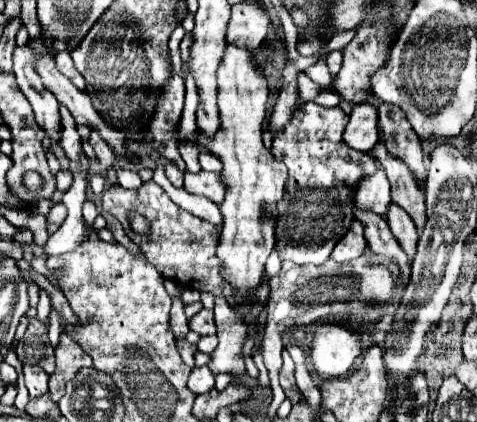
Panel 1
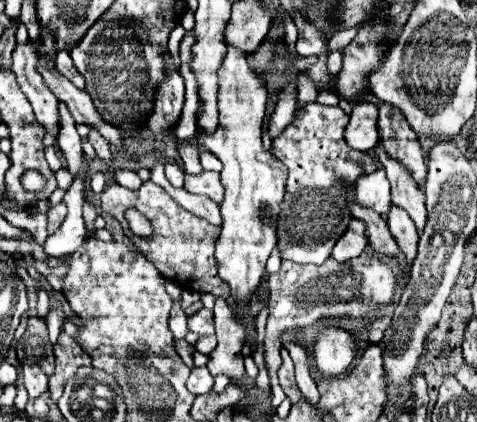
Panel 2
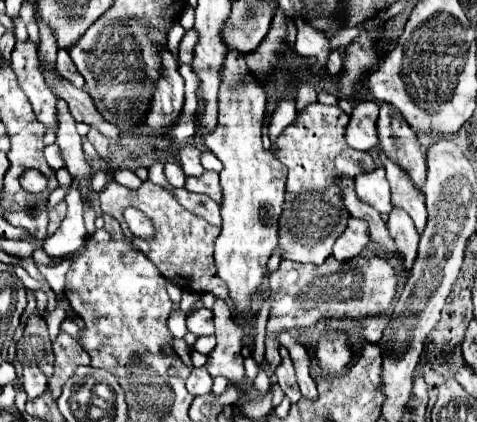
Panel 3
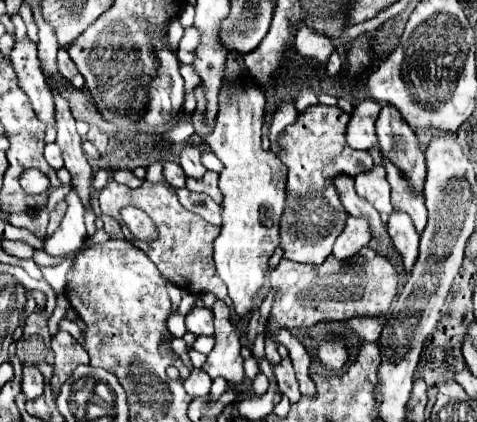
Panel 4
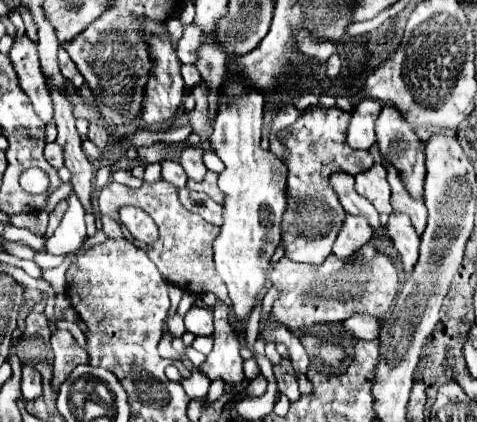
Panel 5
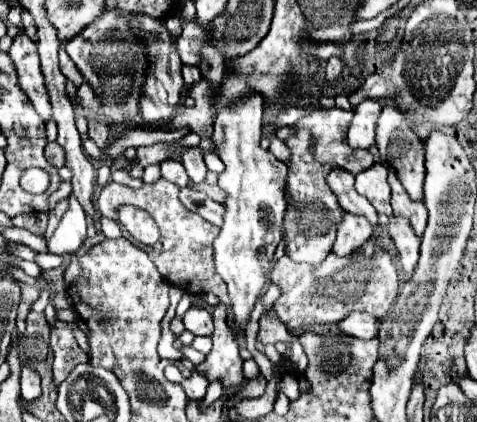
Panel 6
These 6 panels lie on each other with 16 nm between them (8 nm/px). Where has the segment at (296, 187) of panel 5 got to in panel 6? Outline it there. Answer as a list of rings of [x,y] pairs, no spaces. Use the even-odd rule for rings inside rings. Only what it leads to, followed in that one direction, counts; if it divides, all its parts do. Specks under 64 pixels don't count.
[[[336,106],[322,110],[314,108],[306,118],[298,120],[292,126],[294,134],[284,140],[284,144],[290,148],[290,158],[286,160],[290,202],[284,214],[282,232],[286,238],[286,256],[294,262],[320,264],[332,252],[332,244],[336,240],[338,224],[344,218],[344,210],[338,204],[336,194],[330,192],[330,186],[326,184],[326,174],[332,170],[358,174],[374,164],[374,158],[368,150],[352,150],[344,140],[354,110],[343,110]]]

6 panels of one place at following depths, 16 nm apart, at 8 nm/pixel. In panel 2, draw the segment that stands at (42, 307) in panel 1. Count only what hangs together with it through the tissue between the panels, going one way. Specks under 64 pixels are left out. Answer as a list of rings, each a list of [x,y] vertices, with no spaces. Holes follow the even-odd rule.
[[[38,290],[37,292],[37,316],[46,322],[47,316],[50,312],[49,309],[49,297],[44,290]]]

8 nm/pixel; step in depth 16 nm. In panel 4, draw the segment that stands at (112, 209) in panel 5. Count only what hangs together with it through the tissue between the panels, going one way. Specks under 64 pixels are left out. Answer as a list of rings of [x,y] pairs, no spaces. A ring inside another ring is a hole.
[[[108,182],[108,186],[100,192],[102,214],[108,214],[108,216],[116,218],[118,222],[122,222],[120,210],[126,206],[134,206],[134,208],[144,210],[152,218],[152,222],[156,224],[156,230],[158,230],[156,240],[152,240],[152,242],[132,240],[132,242],[148,254],[148,258],[156,264],[156,268],[160,270],[160,274],[166,280],[170,280],[172,284],[176,284],[178,288],[182,288],[186,292],[194,292],[194,294],[212,292],[212,294],[216,294],[216,298],[222,298],[232,308],[232,300],[228,300],[228,290],[224,288],[224,282],[218,276],[214,276],[212,244],[214,244],[216,236],[220,234],[220,228],[216,228],[216,226],[208,224],[204,218],[188,212],[176,200],[174,188],[170,188],[166,184],[144,182],[140,188],[132,190],[132,188],[118,184],[118,182]]]

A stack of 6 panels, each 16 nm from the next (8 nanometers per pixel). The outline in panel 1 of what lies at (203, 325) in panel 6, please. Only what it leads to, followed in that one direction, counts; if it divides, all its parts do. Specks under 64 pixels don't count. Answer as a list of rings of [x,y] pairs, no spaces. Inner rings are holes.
[[[202,310],[200,314],[196,314],[192,320],[190,320],[190,330],[198,332],[200,336],[210,336],[210,334],[216,334],[216,324],[214,324],[214,314],[212,310]]]

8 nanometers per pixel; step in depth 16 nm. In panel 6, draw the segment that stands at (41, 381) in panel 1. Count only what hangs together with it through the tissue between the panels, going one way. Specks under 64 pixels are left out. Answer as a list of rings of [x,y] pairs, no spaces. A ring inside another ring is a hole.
[[[24,366],[22,368],[22,378],[20,378],[20,384],[22,384],[22,398],[26,402],[32,402],[34,398],[38,398],[42,394],[42,388],[40,388],[40,376],[36,370]]]

